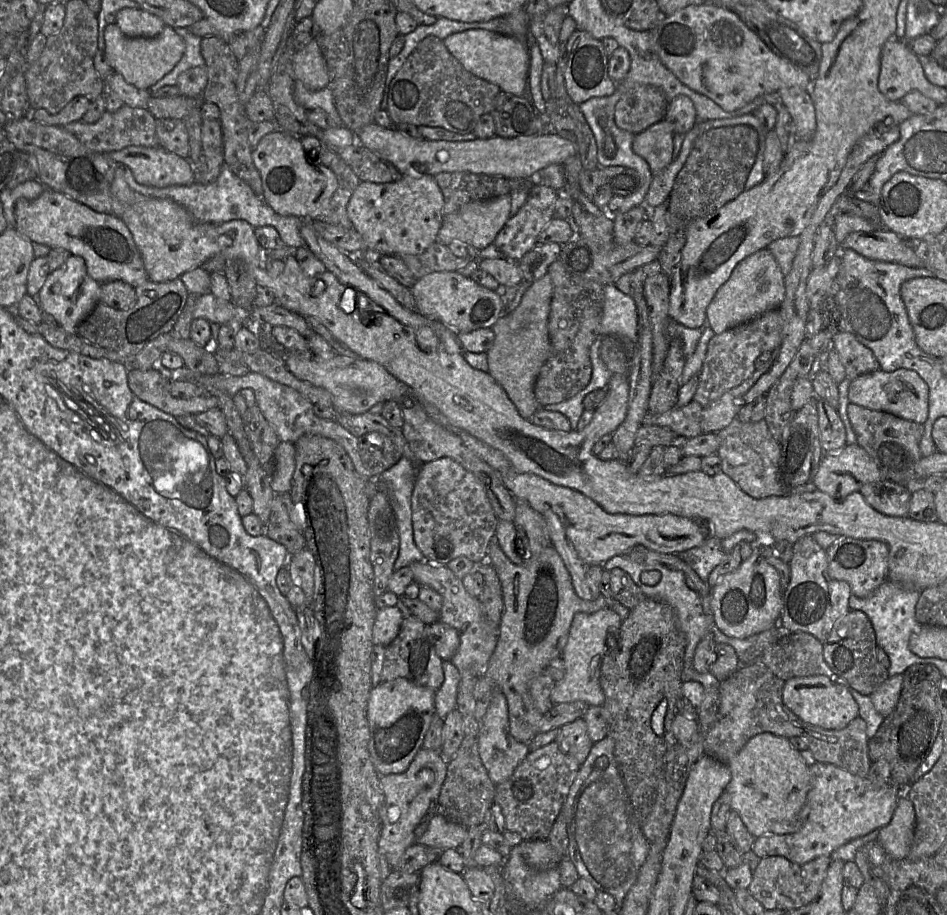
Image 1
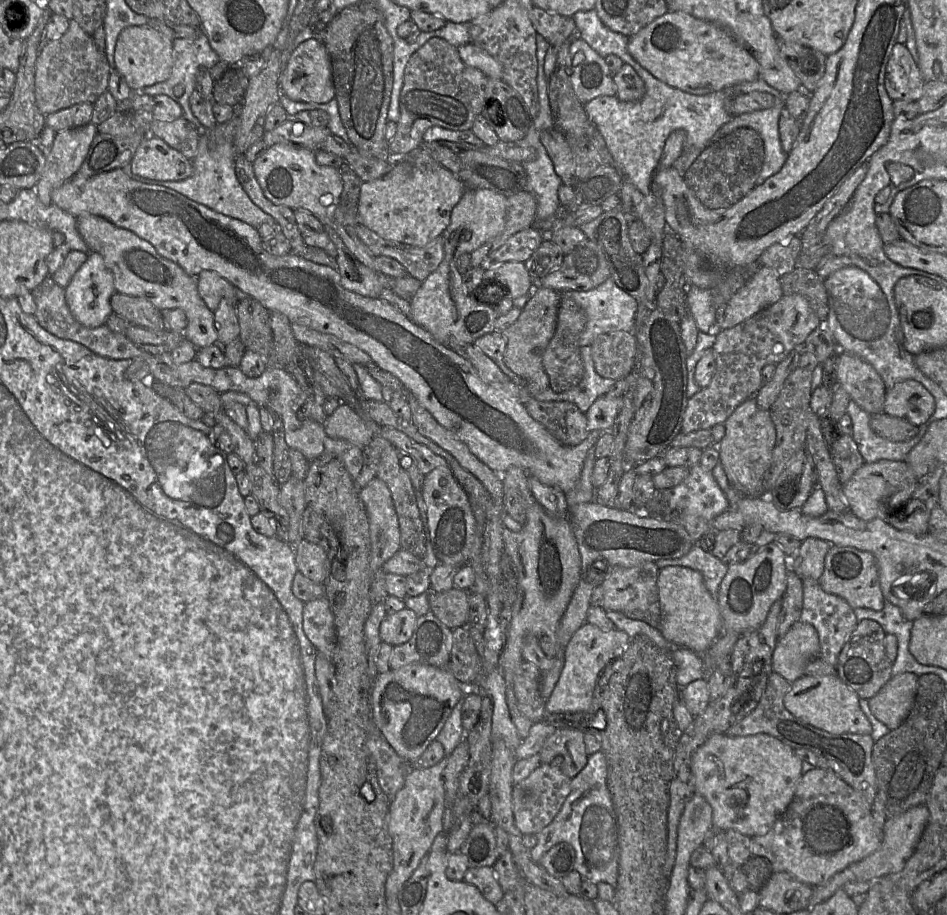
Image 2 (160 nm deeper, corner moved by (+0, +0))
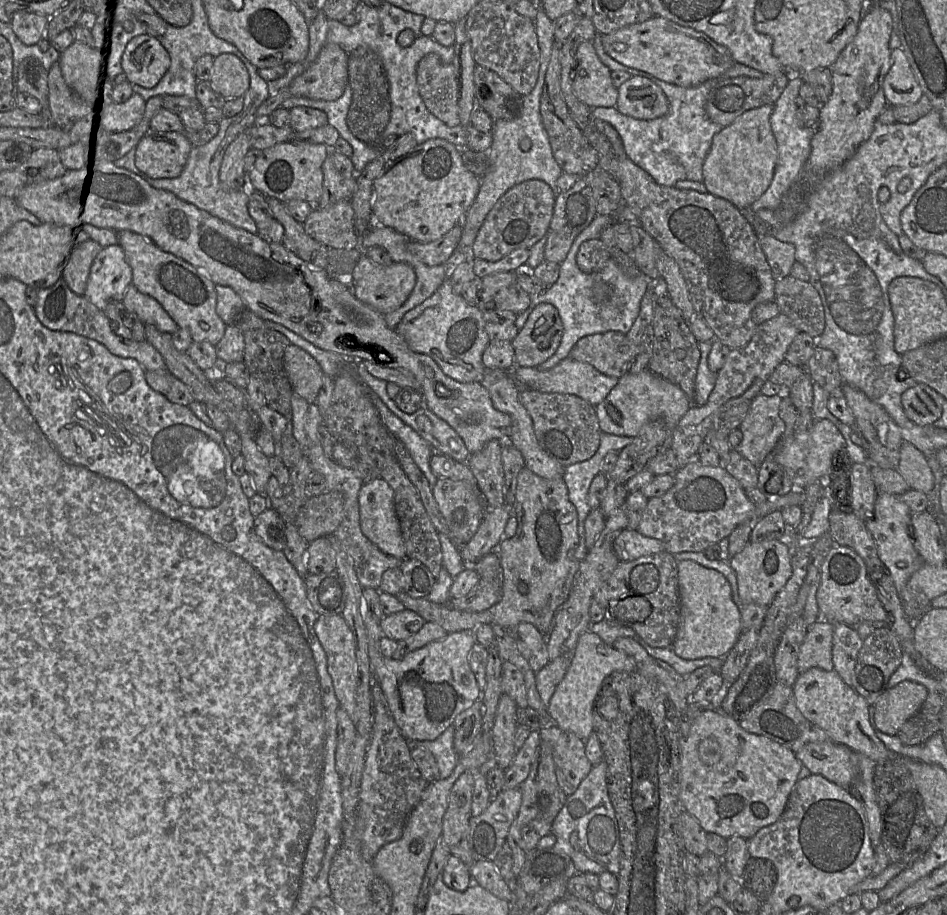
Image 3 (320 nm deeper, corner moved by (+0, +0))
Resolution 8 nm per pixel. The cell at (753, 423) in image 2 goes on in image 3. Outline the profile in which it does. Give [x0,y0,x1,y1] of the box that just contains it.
[733,394,785,467]

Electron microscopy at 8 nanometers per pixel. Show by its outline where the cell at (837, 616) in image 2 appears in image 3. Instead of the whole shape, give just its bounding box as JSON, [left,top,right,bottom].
[832,623,863,688]

